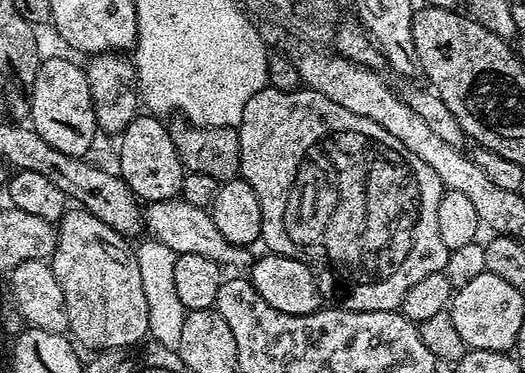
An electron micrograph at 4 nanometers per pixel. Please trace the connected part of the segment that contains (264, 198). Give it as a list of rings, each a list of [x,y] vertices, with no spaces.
[[[266,87],[262,91],[258,91],[258,95],[254,95],[254,99],[250,99],[250,103],[246,103],[242,115],[246,115],[246,125],[248,125],[248,119],[254,115],[268,115],[268,117],[280,115],[280,119],[282,119],[280,131],[286,133],[286,137],[282,137],[282,133],[280,133],[280,147],[276,147],[276,159],[280,155],[280,165],[272,163],[272,169],[274,169],[272,179],[264,179],[264,177],[270,177],[270,175],[266,175],[270,171],[270,163],[264,163],[264,167],[262,165],[256,167],[256,165],[248,165],[248,161],[246,161],[245,177],[250,177],[250,179],[242,179],[254,187],[254,195],[258,195],[258,207],[262,207],[260,235],[263,244],[268,244],[267,248],[271,252],[304,261],[316,271],[320,271],[320,268],[323,267],[325,257],[332,264],[333,275],[340,280],[339,304],[343,308],[351,309],[354,312],[399,310],[403,296],[410,290],[410,287],[421,282],[426,275],[444,272],[446,259],[450,252],[446,243],[442,243],[442,235],[438,235],[438,203],[440,196],[445,191],[444,185],[438,179],[438,175],[434,175],[434,171],[430,171],[430,167],[426,167],[426,163],[422,163],[422,159],[418,159],[418,155],[414,155],[414,151],[402,147],[402,143],[398,143],[398,139],[394,139],[394,135],[390,135],[390,131],[382,131],[382,127],[378,123],[374,123],[370,119],[362,119],[362,115],[354,115],[354,111],[346,111],[346,107],[338,107],[338,103],[334,103],[334,99],[326,99],[326,95],[307,87],[301,87],[294,91],[278,91]]]

